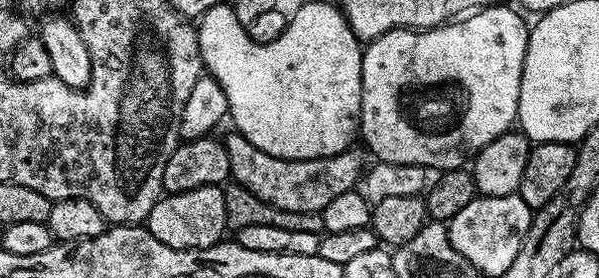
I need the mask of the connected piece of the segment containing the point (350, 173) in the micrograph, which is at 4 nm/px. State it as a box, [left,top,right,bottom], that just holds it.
[223,131,366,213]

